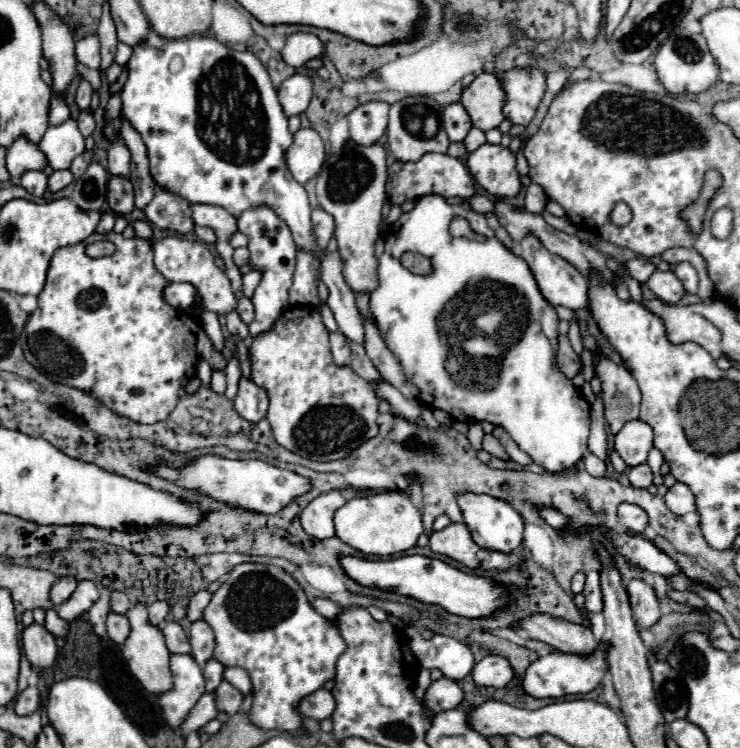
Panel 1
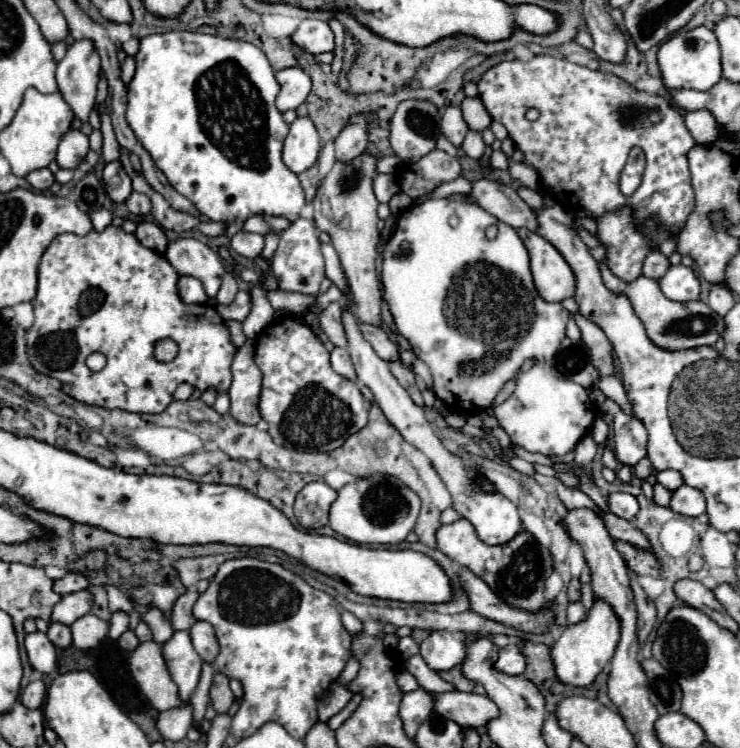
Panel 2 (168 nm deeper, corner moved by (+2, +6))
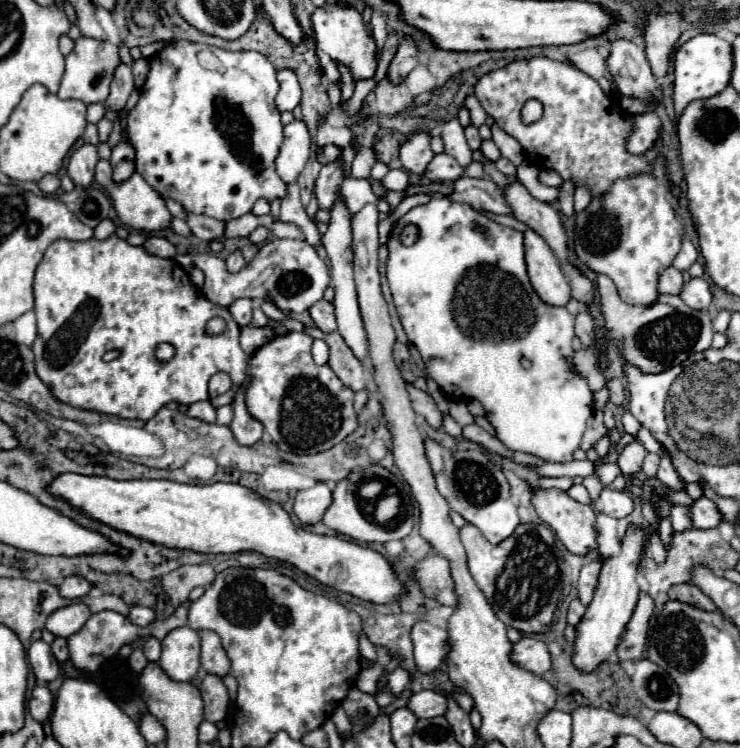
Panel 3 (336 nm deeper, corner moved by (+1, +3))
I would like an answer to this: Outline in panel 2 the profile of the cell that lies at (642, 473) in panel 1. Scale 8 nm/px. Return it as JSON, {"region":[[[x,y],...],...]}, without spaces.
{"region":[[[642,458],[642,460],[632,468],[632,472],[634,472],[634,476],[636,476],[636,478],[646,480],[646,478],[654,472],[654,468],[652,468],[652,464],[650,464],[650,460],[648,460],[648,458]]]}

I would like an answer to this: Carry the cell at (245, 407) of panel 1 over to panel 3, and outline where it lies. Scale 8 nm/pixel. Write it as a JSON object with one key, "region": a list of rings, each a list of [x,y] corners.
{"region":[[[245,385],[237,391],[237,397],[233,401],[233,409],[235,409],[235,417],[233,417],[233,421],[231,421],[229,427],[231,427],[237,443],[245,445],[245,447],[255,445],[261,439],[261,435],[263,435],[263,425],[247,413]]]}

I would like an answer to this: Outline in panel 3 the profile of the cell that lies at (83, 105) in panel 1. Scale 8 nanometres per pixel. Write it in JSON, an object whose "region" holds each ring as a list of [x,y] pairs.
{"region":[[[79,37],[75,41],[75,49],[65,57],[65,75],[61,79],[57,97],[59,99],[79,99],[85,105],[103,103],[109,97],[109,85],[113,81],[113,73],[119,63],[121,63],[121,59],[119,59],[117,45],[113,45],[109,41]]]}

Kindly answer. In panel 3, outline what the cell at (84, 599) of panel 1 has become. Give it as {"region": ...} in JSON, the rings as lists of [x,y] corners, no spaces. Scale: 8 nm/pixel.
{"region":[[[73,603],[69,607],[61,607],[59,611],[51,613],[45,623],[45,629],[49,629],[55,637],[67,639],[75,635],[89,617],[91,617],[91,611],[85,603]]]}

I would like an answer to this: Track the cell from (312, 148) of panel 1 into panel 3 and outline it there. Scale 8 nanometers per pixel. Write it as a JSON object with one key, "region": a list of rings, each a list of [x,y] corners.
{"region":[[[293,121],[283,127],[283,143],[275,159],[277,175],[291,183],[299,177],[311,155],[311,135],[303,121]]]}

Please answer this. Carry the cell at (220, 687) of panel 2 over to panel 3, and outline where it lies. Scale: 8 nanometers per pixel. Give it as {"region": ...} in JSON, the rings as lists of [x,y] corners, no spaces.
{"region":[[[205,675],[205,679],[201,681],[201,695],[205,701],[205,719],[211,723],[223,721],[229,705],[229,695],[223,679],[217,675]]]}

